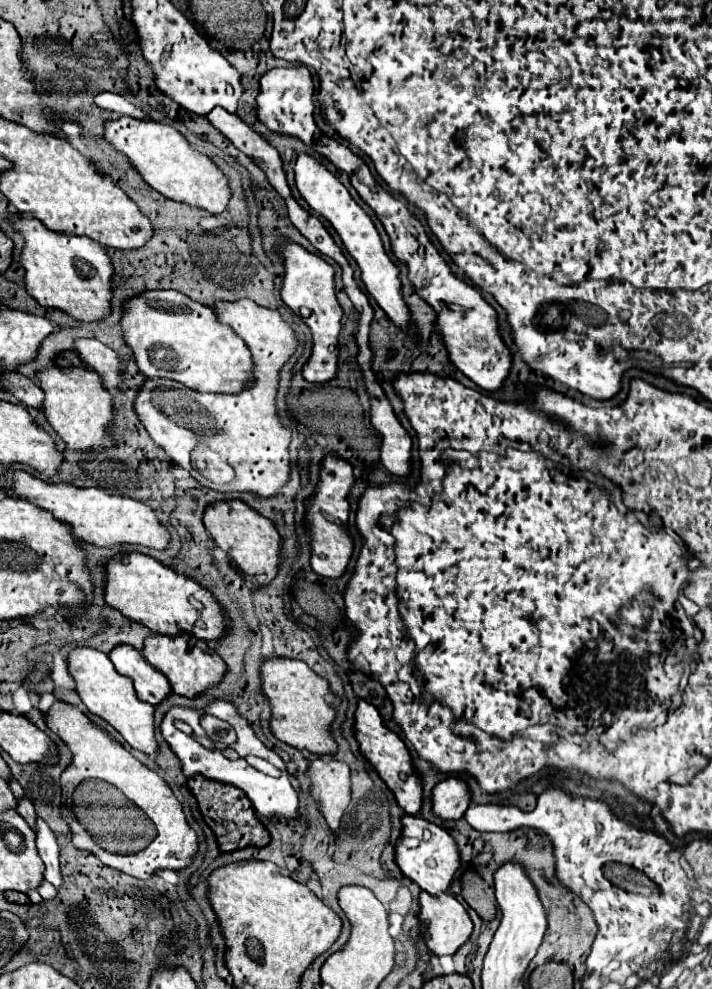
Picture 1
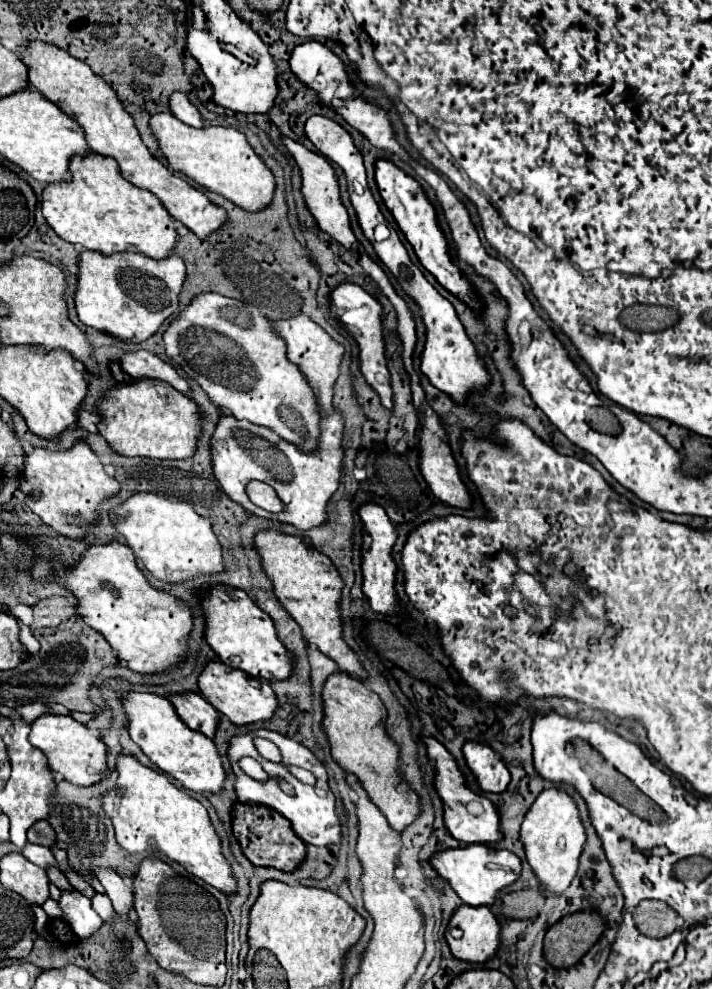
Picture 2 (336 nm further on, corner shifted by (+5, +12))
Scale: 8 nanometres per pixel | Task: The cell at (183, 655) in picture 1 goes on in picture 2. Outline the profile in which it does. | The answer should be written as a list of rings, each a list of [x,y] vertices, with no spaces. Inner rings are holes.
[[[210,662],[206,670],[200,674],[198,684],[202,696],[236,726],[248,726],[254,722],[270,720],[278,710],[278,698],[268,680],[250,678],[246,676],[246,672],[234,670],[222,662]]]

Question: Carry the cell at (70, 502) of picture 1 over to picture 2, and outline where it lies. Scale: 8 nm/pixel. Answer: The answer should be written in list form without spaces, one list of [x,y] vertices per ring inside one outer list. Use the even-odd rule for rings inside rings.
[[[134,494],[130,500],[120,504],[114,510],[114,526],[116,530],[126,538],[126,544],[134,550],[136,558],[140,558],[146,566],[146,570],[170,584],[192,580],[198,574],[218,574],[224,572],[224,560],[222,560],[222,544],[212,532],[212,524],[208,518],[194,512],[194,508],[186,502],[170,502],[156,494]]]

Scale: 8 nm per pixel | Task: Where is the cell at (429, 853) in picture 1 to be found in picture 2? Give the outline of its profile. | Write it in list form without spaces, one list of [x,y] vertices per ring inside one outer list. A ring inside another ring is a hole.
[[[470,844],[466,848],[438,852],[430,860],[430,864],[442,878],[446,878],[452,884],[458,896],[470,906],[492,906],[496,894],[502,888],[514,884],[522,872],[522,860],[516,854],[504,848],[490,848],[484,844]]]

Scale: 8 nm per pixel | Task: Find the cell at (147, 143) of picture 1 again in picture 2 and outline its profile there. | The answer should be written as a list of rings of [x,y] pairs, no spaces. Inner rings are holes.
[[[184,92],[172,94],[170,108],[172,108],[172,114],[166,112],[166,114],[152,116],[150,128],[164,156],[168,158],[168,164],[174,170],[184,172],[198,184],[206,186],[208,190],[216,194],[222,194],[224,198],[232,200],[236,206],[244,210],[258,212],[270,206],[274,198],[274,190],[276,190],[276,178],[272,170],[262,162],[262,158],[254,152],[254,148],[248,144],[246,136],[240,130],[224,128],[224,126],[192,128],[192,126],[204,126],[204,120],[198,108],[192,104],[188,94]]]

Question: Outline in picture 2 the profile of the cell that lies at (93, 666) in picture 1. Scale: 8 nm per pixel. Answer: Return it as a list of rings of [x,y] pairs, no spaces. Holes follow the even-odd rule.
[[[130,692],[124,700],[124,708],[130,716],[130,738],[142,748],[142,752],[162,770],[170,772],[174,780],[178,780],[184,788],[192,792],[208,792],[208,794],[220,794],[224,788],[226,772],[220,760],[220,754],[210,738],[206,738],[200,732],[190,730],[180,716],[176,716],[174,706],[170,700],[160,698],[156,694],[144,694],[144,692]]]

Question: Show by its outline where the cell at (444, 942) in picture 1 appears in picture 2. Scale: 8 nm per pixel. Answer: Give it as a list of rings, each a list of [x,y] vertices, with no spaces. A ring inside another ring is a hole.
[[[460,906],[452,920],[452,928],[462,930],[462,938],[446,936],[452,954],[458,960],[486,964],[500,950],[500,920],[488,906]]]

